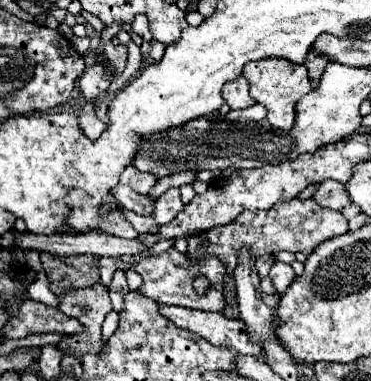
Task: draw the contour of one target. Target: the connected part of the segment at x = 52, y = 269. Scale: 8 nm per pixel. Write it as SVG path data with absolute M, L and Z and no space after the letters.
M47 251L41 253L43 269L49 277L49 289L61 297L71 289L91 287L99 281L99 257L79 255L79 257L55 257Z

